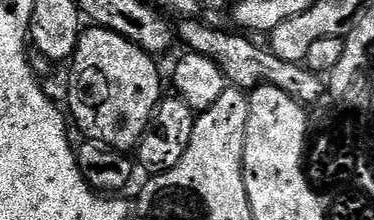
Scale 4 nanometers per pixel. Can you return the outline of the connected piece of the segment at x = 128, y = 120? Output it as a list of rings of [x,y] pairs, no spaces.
[[[89,26],[77,39],[77,51],[71,60],[74,64],[69,76],[67,112],[72,123],[77,123],[88,139],[132,153],[145,137],[153,113],[163,99],[161,72],[153,61],[156,59],[109,28]]]

